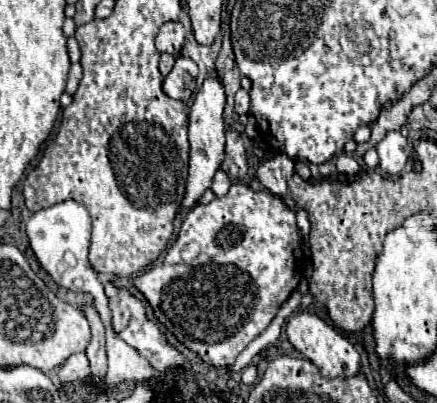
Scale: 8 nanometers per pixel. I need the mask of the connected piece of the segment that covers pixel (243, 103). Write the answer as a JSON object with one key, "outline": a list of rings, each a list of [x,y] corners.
{"outline":[[[243,88],[237,92],[237,98],[235,98],[235,112],[237,112],[239,116],[249,112],[249,92],[243,90]]]}

